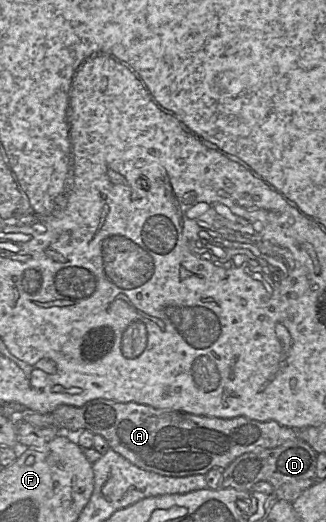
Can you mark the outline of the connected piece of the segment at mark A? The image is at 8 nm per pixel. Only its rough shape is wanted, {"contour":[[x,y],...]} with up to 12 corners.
{"contour":[[104,398],[52,413],[137,467],[225,469],[299,434]]}

